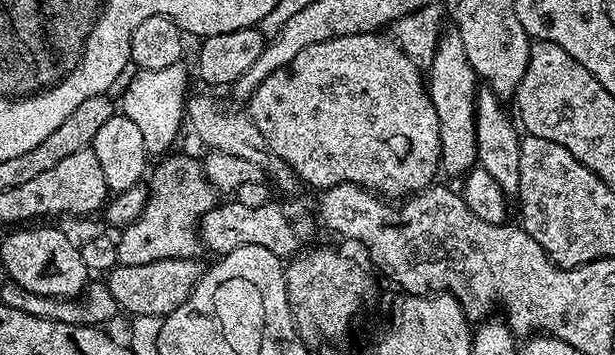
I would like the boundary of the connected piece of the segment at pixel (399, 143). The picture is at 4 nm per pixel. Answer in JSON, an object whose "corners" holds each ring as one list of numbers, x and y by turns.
{"corners":[[373,32,370,34,351,34,350,36,338,36,337,38,331,38,330,40,322,40,321,42,315,42,310,44,310,48,302,48,302,52,298,52,298,56,294,56,294,60,290,60,285,66,279,66,273,74,266,76,266,80,262,80,262,84,253,92,251,98,246,102,246,113,248,117,254,120,254,124,258,128,258,132,262,132,262,140,268,148,274,151,279,158,286,160,286,164,295,172,297,179,301,183,309,182,312,186,317,186,317,191,323,192,332,186,338,184,354,184,355,186,363,186,366,190,371,190,373,194,379,194,388,200,403,200,411,195,419,194,420,191,425,190,427,186,433,185,437,181,436,170,441,169,440,165,440,125,438,124,438,112,435,111,434,104,432,103,432,97,428,95,428,87,426,85,425,75,420,75,417,59,411,58,403,48,400,47,399,41,393,40,392,42,388,38,383,38,385,35,380,32]]}

